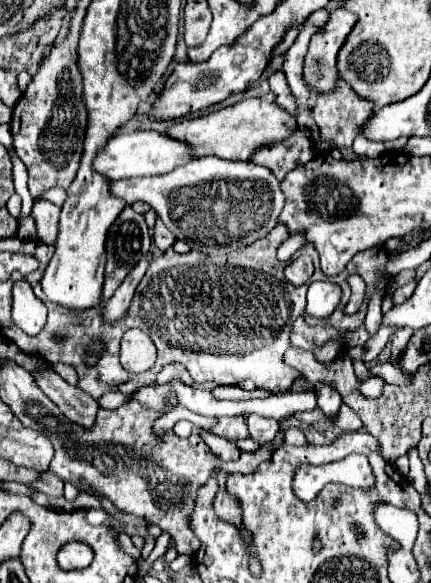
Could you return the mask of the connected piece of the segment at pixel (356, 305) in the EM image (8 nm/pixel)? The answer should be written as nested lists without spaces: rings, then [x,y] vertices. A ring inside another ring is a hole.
[[[350,275],[350,277],[348,277],[348,283],[350,283],[350,287],[352,287],[352,297],[350,297],[350,301],[348,301],[348,305],[346,305],[344,311],[346,311],[348,315],[352,315],[354,311],[360,309],[362,301],[364,301],[364,297],[366,297],[366,283],[364,283],[364,279],[358,277],[358,275]]]

